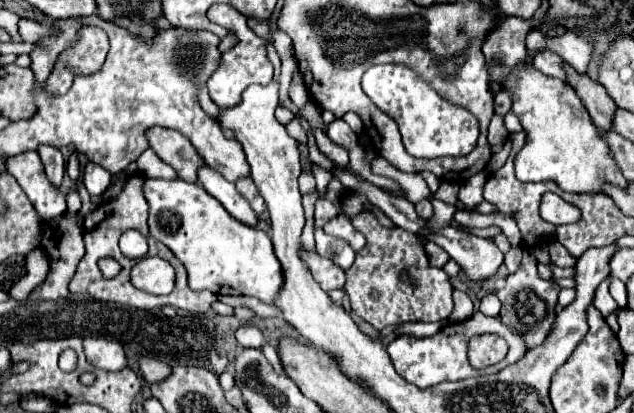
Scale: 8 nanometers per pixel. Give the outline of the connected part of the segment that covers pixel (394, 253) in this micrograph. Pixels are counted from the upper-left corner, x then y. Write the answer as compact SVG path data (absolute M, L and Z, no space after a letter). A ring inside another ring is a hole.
M369 212L359 214L357 218L353 218L353 226L367 238L367 244L357 252L353 266L347 270L347 294L351 298L351 310L361 316L363 320L367 320L375 330L383 330L385 326L395 326L401 322L441 322L447 320L453 314L453 286L449 282L449 276L441 270L429 264L427 254L423 250L423 242L411 234L405 232L401 228L383 228L377 218ZM401 274L411 276L415 282L409 284L405 280L401 280Z

